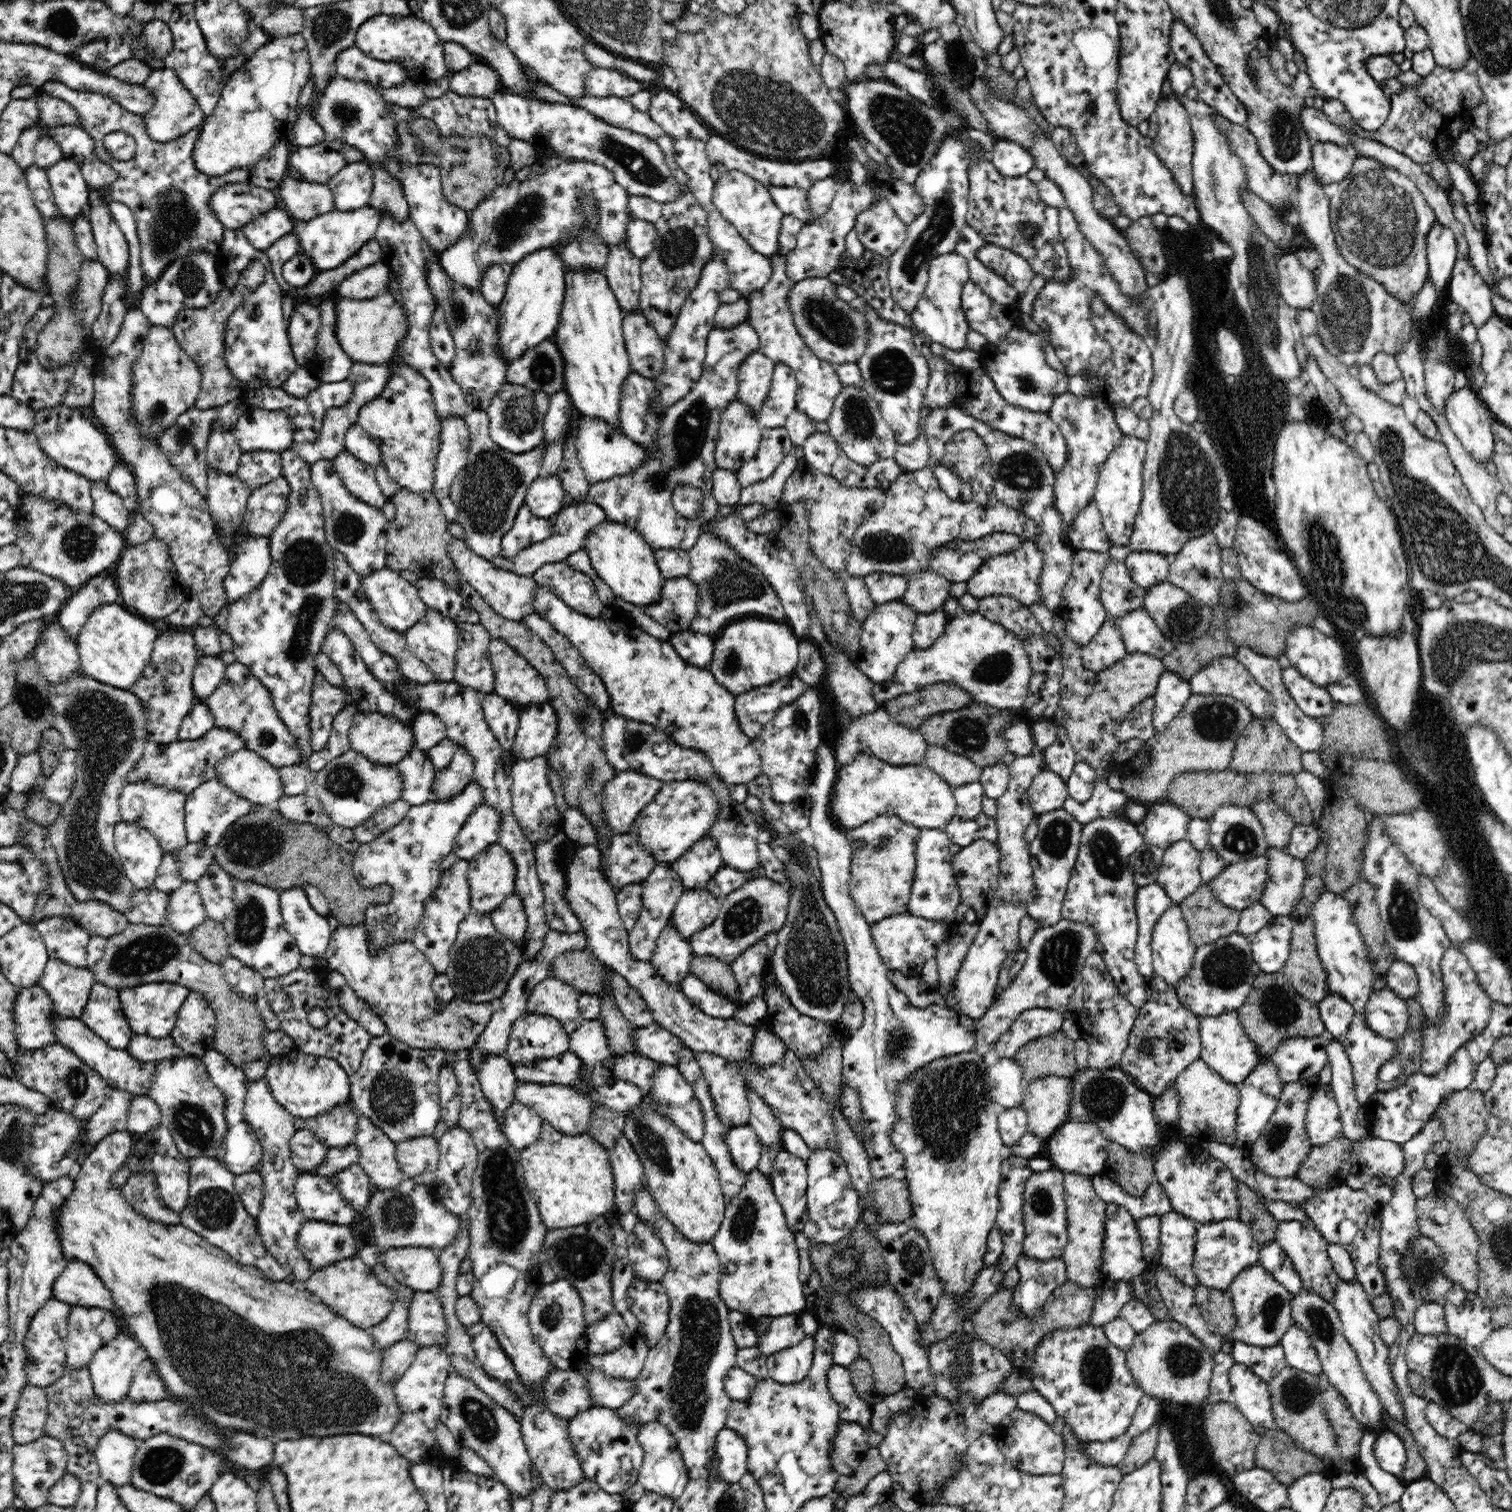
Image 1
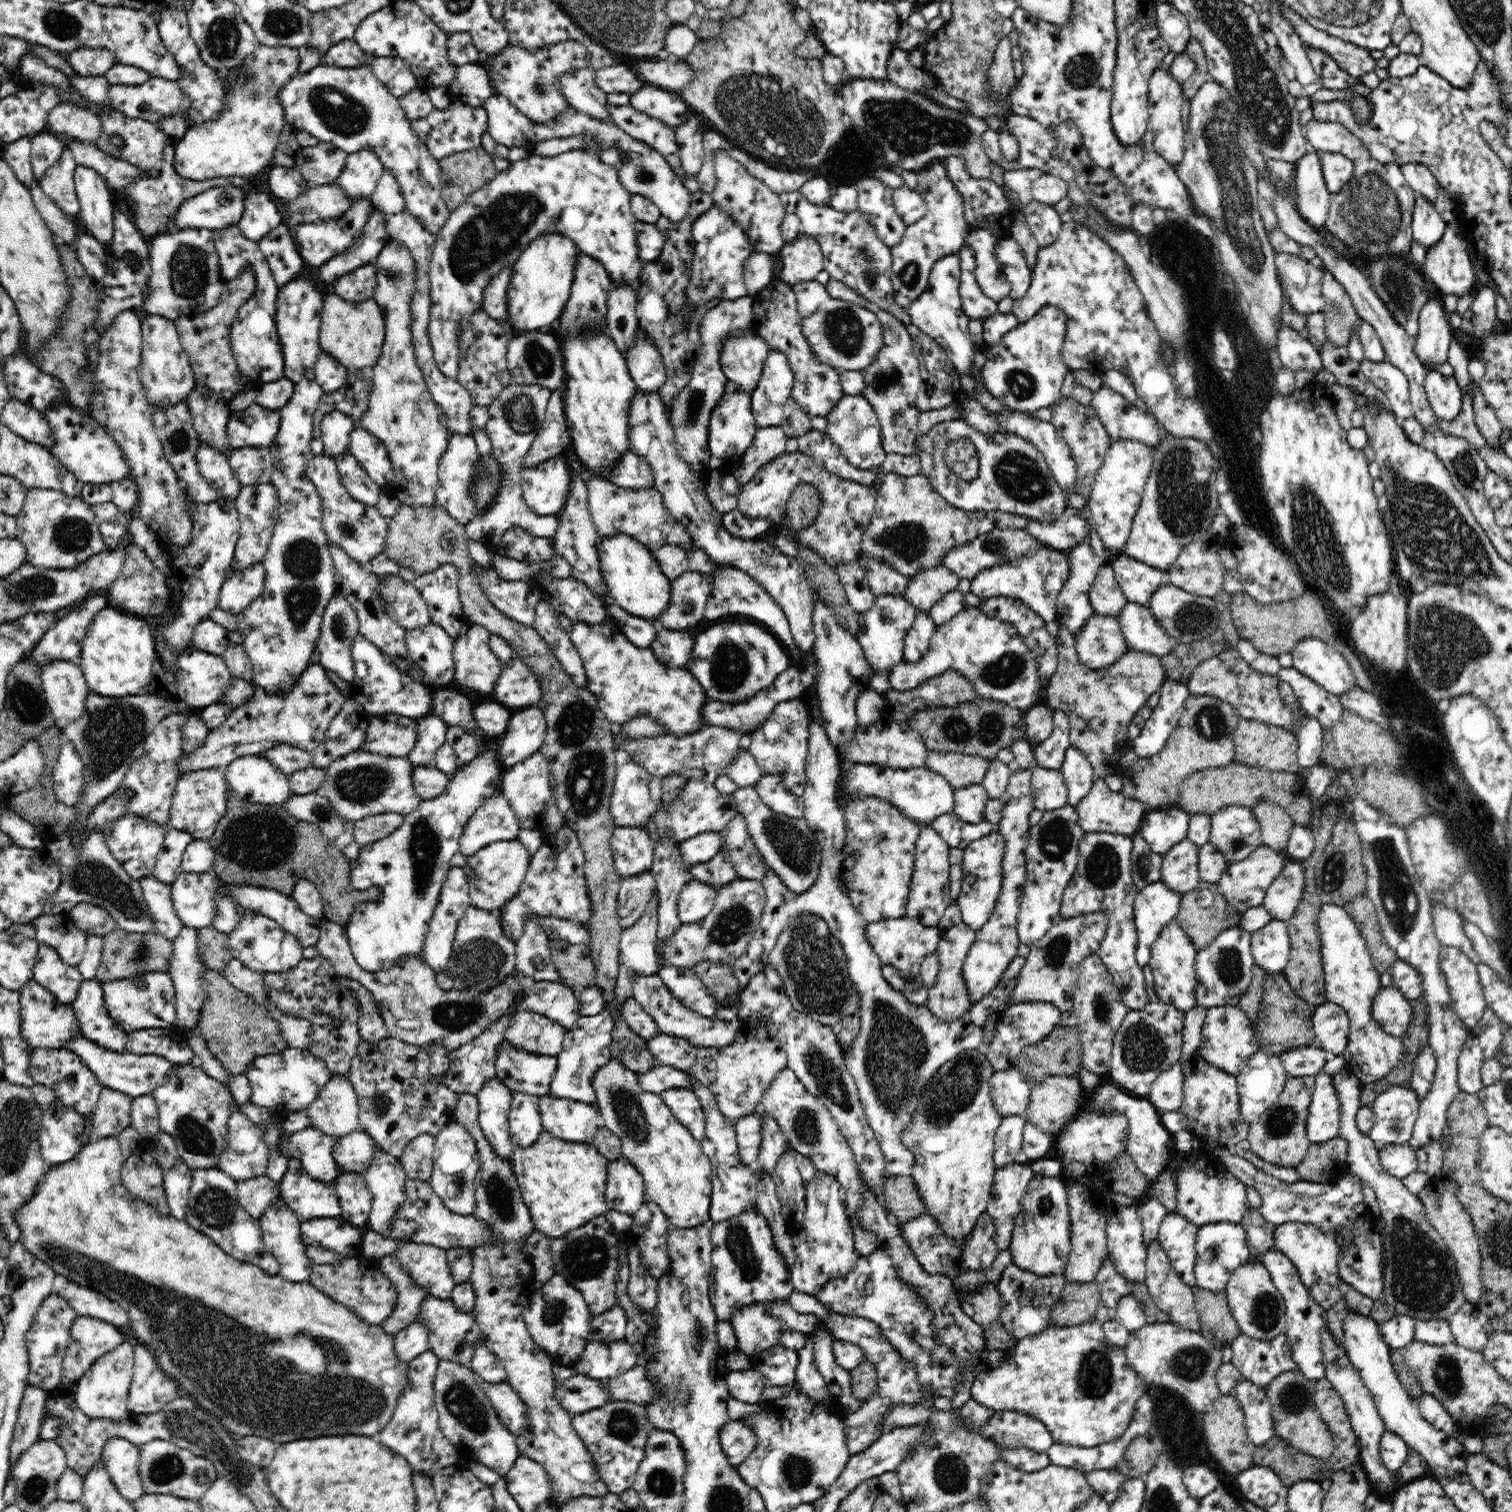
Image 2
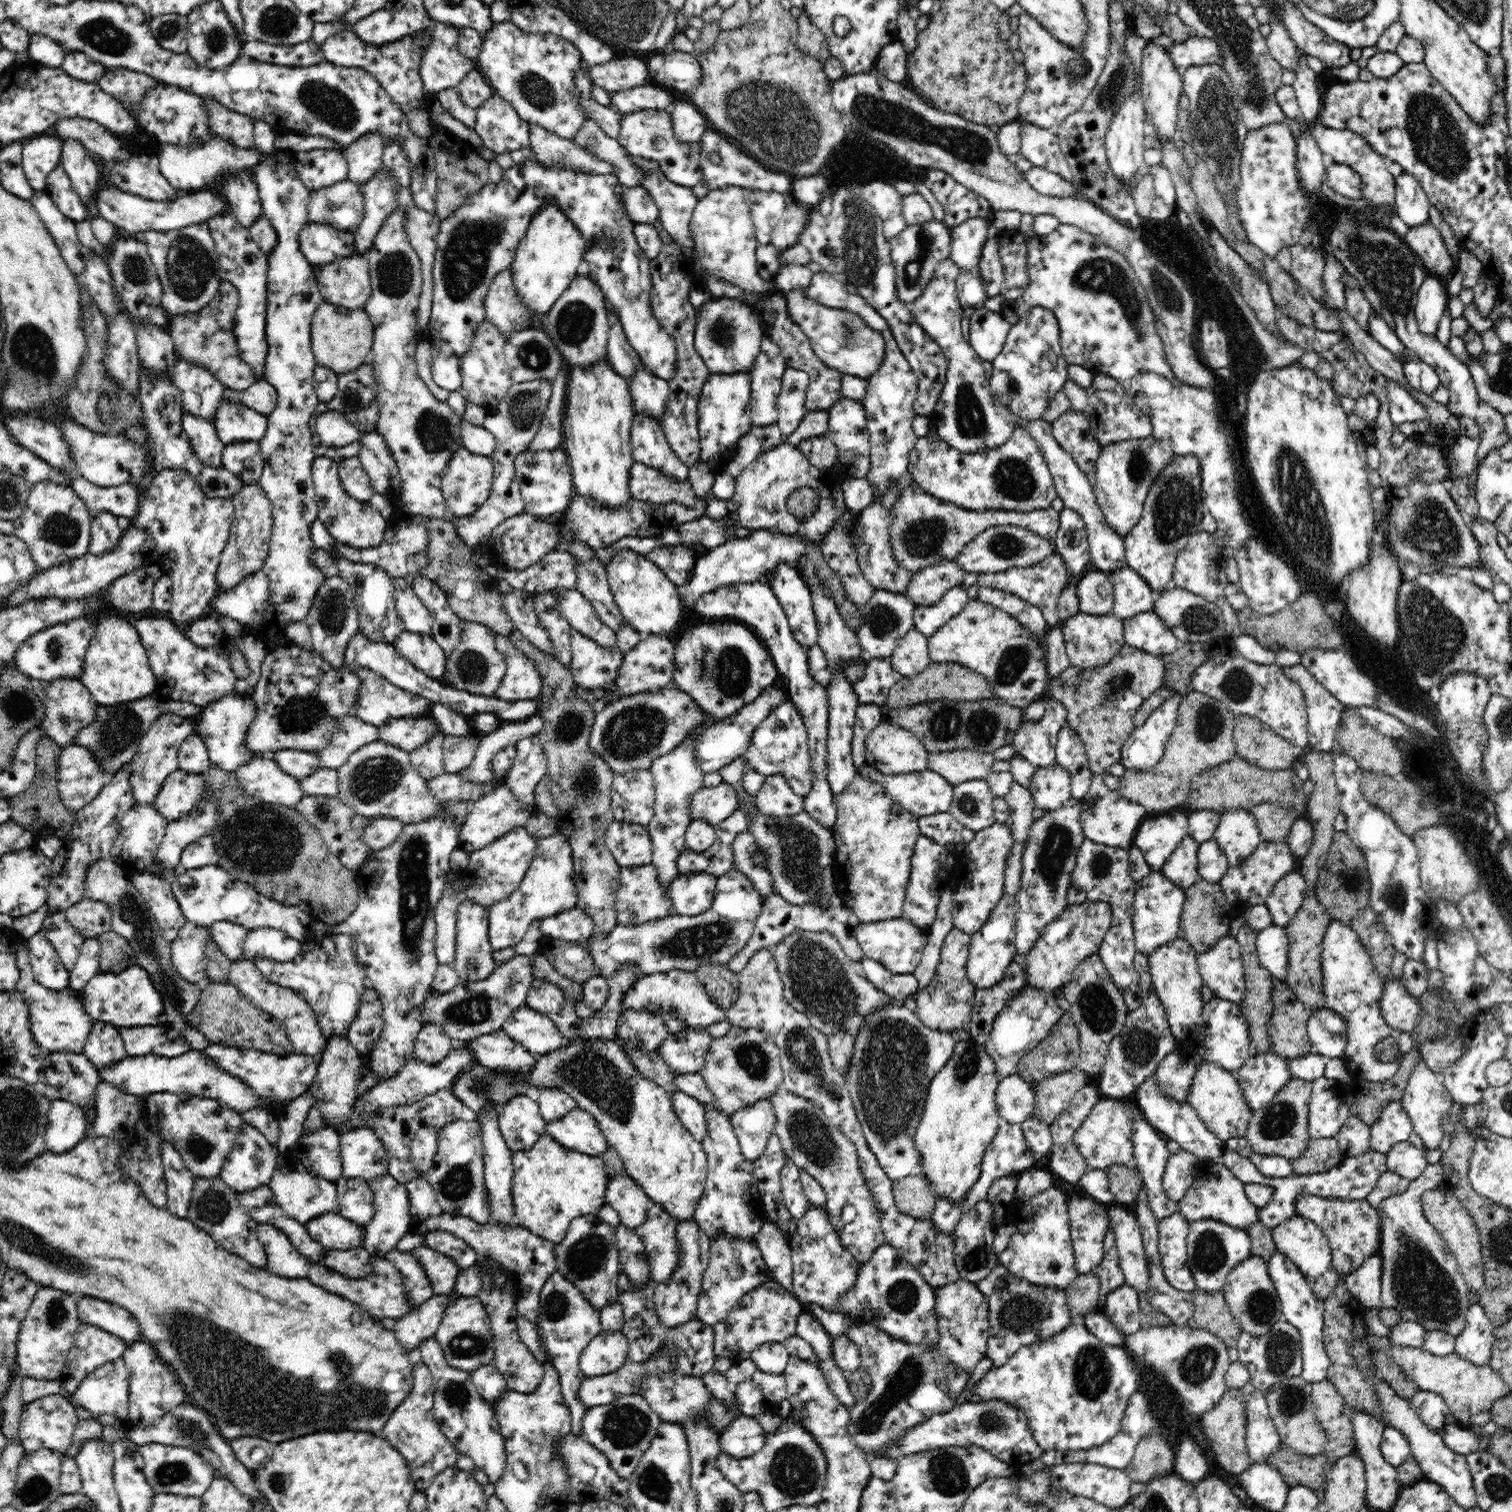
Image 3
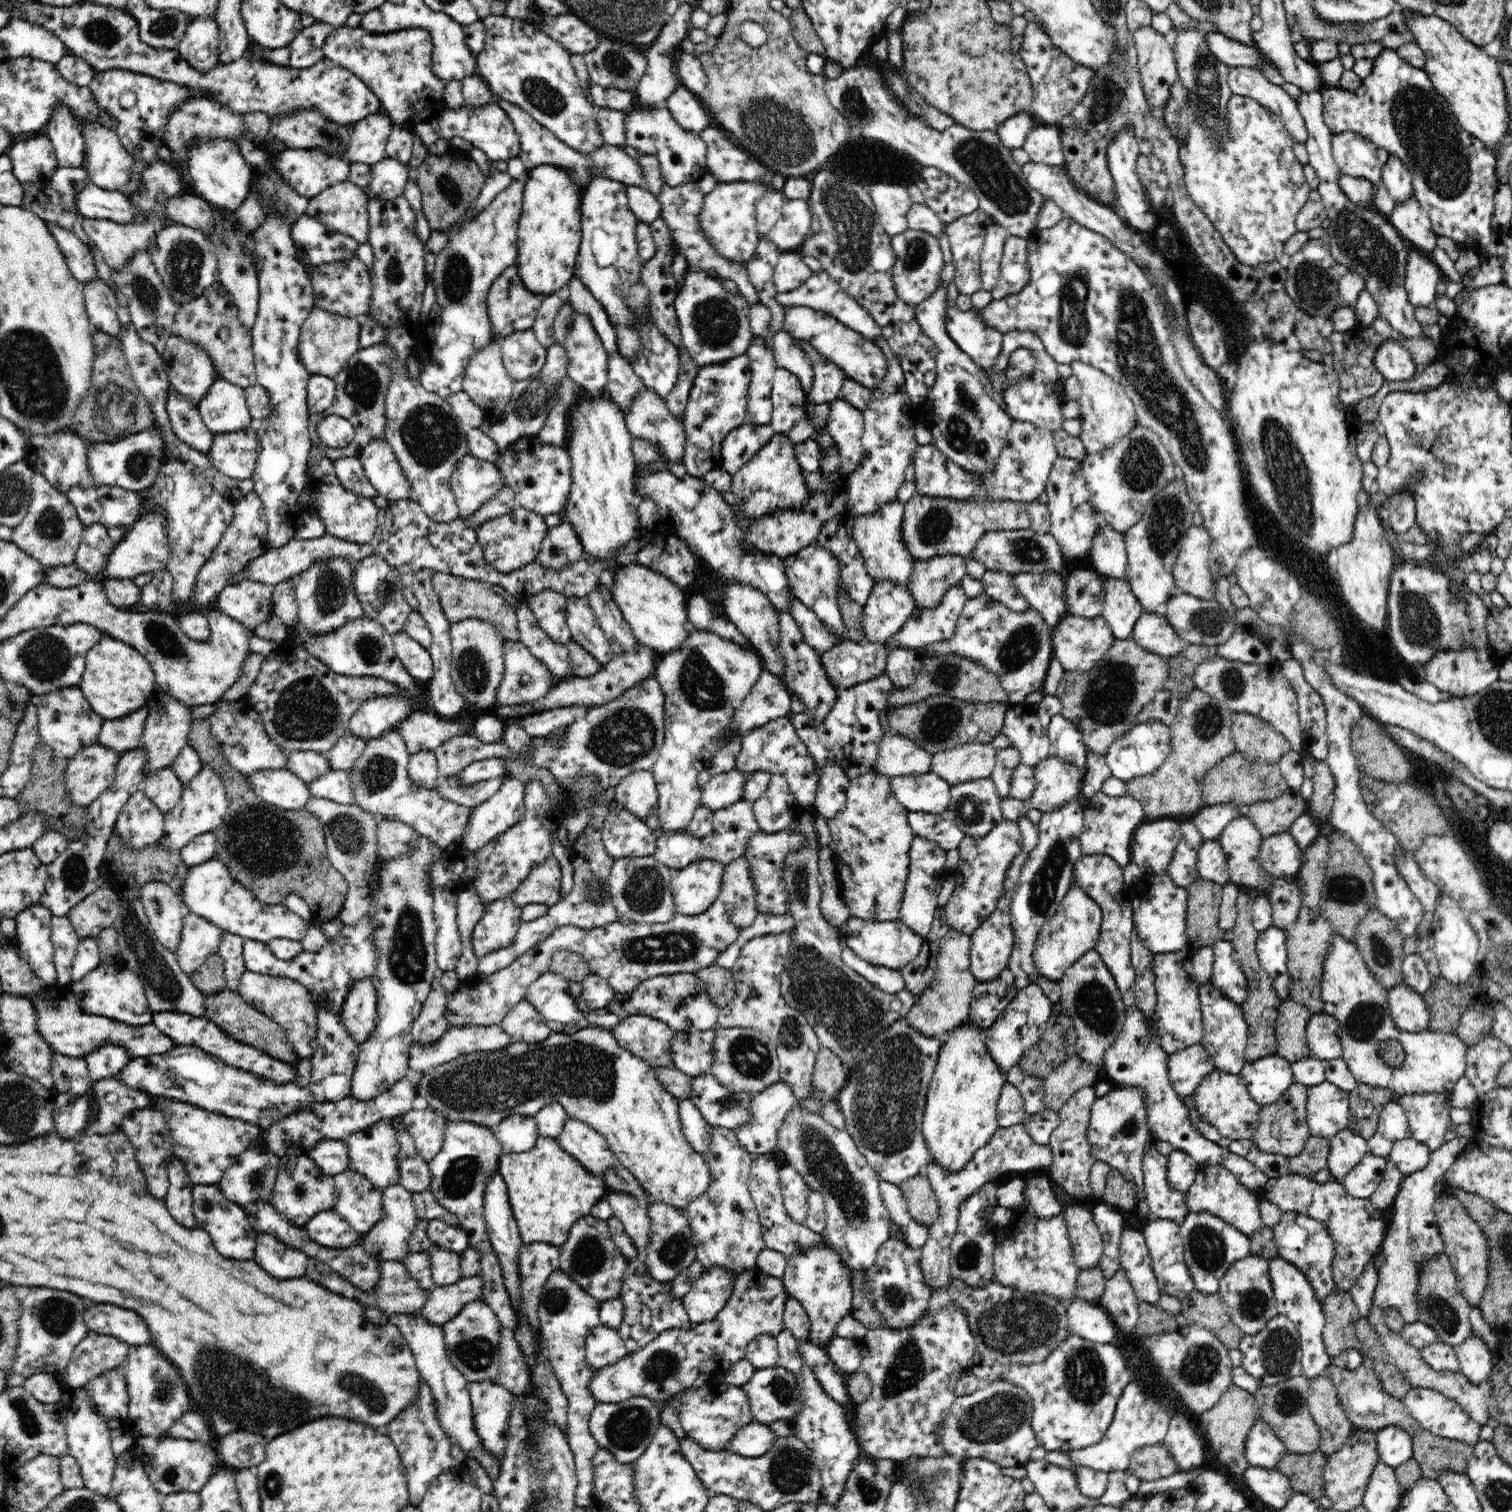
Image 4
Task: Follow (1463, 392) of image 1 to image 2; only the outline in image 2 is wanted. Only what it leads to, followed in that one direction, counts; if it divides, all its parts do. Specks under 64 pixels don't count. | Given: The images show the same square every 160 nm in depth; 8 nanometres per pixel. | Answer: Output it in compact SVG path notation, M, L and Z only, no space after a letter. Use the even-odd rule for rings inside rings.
M1426 370L1426 374L1424 374L1426 399L1440 420L1456 419L1460 412L1463 396L1456 380L1454 374L1445 376L1434 370Z

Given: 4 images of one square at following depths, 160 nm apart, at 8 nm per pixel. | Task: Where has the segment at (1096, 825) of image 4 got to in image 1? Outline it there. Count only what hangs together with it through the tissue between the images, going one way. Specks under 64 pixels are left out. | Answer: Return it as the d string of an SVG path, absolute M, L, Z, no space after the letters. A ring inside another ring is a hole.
M1097 779L1094 790L1086 802L1079 803L1068 798L1061 807L1085 825L1096 819L1127 818L1125 809L1130 801L1126 793L1110 788L1105 779Z

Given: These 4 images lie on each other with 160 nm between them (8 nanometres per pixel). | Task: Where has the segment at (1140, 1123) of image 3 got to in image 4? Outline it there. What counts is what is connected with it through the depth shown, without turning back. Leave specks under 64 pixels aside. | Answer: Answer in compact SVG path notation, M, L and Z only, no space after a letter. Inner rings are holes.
M1155 1143L1148 1146L1143 1162L1144 1200L1153 1219L1166 1219L1182 1222L1189 1213L1185 1193L1176 1190L1168 1183L1168 1157L1160 1154Z

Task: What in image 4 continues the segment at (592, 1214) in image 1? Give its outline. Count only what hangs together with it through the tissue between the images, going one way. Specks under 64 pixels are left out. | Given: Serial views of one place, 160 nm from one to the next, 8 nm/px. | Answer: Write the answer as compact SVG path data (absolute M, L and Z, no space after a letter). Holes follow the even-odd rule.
M539 1136L531 1150L502 1153L498 1164L497 1171L508 1189L508 1201L523 1245L534 1242L564 1244L574 1222L580 1216L588 1215L592 1206L609 1191L603 1178L587 1174L575 1158L558 1145L557 1140L544 1136Z

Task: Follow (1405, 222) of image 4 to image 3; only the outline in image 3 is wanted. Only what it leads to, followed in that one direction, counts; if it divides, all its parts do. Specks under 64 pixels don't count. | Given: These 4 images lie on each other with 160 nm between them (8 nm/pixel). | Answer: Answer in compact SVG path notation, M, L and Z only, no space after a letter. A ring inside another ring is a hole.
M1430 220L1422 225L1408 226L1404 241L1419 256L1426 273L1436 277L1450 276L1457 268L1457 262L1446 251L1442 236Z

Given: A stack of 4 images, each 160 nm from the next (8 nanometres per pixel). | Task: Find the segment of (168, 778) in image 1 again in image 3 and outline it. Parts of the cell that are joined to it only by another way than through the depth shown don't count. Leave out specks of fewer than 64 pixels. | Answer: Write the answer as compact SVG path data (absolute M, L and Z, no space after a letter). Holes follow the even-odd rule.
M293 643L269 650L261 665L259 680L249 694L256 704L256 716L246 733L246 746L256 755L269 755L279 750L296 749L320 756L333 734L339 729L341 718L354 713L362 681L356 673L334 668L316 650L306 650Z

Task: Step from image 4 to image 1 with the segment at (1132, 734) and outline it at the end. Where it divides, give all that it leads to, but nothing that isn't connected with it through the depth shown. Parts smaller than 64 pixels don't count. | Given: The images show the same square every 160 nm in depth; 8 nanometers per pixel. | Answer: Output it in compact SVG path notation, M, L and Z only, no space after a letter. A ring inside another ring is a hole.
M1166 670L1160 677L1154 694L1155 709L1152 714L1154 735L1163 733L1173 718L1191 698L1192 690L1188 681L1176 673Z

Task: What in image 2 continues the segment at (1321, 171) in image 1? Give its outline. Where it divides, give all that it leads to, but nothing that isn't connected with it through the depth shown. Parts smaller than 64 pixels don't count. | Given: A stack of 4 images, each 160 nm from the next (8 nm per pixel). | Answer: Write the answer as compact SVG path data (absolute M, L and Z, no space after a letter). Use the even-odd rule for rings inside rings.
M1319 152L1319 156L1328 191L1331 194L1340 192L1354 178L1353 162L1342 154Z

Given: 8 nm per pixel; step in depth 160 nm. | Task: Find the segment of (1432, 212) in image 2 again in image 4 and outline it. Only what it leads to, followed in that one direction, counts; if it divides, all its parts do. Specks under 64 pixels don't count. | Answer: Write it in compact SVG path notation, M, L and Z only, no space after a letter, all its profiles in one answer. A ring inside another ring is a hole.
M1389 154L1386 164L1380 165L1383 185L1388 189L1394 203L1401 204L1414 194L1412 176L1403 162Z

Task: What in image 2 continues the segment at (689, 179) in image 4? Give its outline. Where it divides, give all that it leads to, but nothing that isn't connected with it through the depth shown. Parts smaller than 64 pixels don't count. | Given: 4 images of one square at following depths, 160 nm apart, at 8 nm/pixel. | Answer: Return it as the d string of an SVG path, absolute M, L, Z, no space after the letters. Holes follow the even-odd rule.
M630 105L607 106L613 123L630 135L636 142L644 142L658 152L678 178L686 179L680 159L680 150L675 140L674 129L649 114L640 112Z

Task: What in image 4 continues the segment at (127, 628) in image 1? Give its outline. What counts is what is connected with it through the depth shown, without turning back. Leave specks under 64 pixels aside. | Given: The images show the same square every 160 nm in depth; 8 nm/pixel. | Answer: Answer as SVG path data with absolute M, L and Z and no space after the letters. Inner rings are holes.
M105 635L88 652L85 672L78 686L90 707L103 720L118 720L140 710L153 692L155 674L149 661L125 642Z

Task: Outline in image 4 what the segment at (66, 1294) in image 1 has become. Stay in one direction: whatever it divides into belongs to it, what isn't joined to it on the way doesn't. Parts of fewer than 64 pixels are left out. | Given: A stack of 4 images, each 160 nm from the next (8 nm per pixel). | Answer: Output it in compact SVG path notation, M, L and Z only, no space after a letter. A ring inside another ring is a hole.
M89 1303L85 1307L83 1319L90 1331L116 1337L130 1347L150 1345L153 1342L146 1321L133 1310Z

